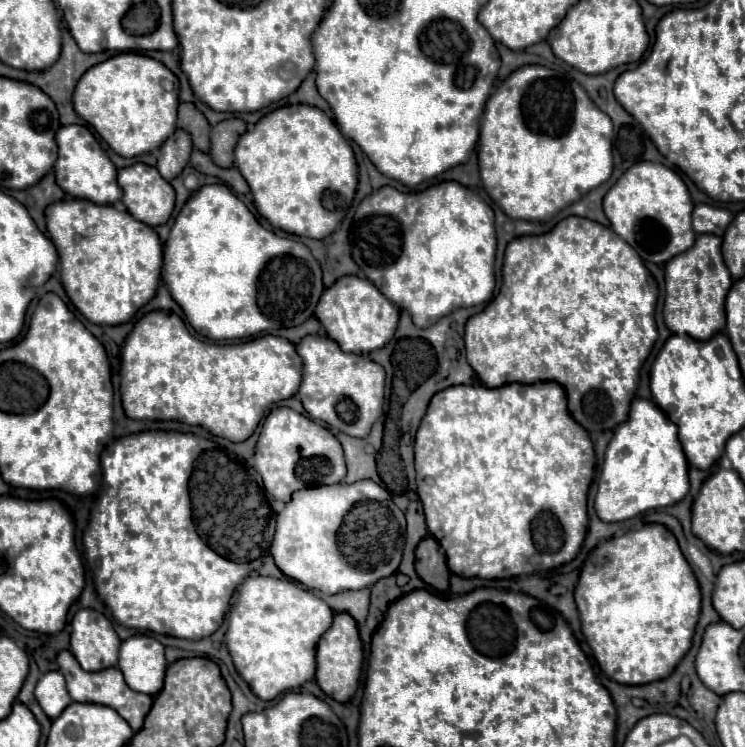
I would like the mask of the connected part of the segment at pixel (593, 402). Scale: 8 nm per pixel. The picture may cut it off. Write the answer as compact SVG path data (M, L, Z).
M568 216L564 220L560 220L550 232L546 234L538 234L538 236L518 236L514 238L504 254L504 268L502 268L502 288L498 292L498 296L476 316L472 316L466 322L466 334L464 334L464 342L466 342L466 358L468 364L474 368L474 372L478 374L480 382L488 388L498 388L502 384L510 384L510 382L522 382L522 384L532 384L538 380L552 380L558 382L566 388L568 392L568 410L572 414L572 418L584 426L588 432L596 432L596 430L614 430L618 424L622 424L628 418L630 412L630 402L636 394L636 384L638 384L638 372L642 362L646 360L646 356L652 350L652 344L658 338L658 330L656 330L656 322L654 322L654 306L656 306L656 296L658 296L658 284L654 280L654 276L646 270L642 258L638 256L638 252L624 242L616 232L610 232L606 226L588 220L588 218L580 218L580 216Z

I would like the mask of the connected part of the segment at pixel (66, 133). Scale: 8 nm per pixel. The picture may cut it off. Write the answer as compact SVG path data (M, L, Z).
M62 126L56 134L58 144L58 160L54 164L58 186L74 198L90 198L90 202L98 204L114 204L122 198L122 190L116 184L116 166L110 162L94 134L82 126Z

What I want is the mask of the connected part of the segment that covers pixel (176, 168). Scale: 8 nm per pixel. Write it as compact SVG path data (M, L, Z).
M178 128L162 146L160 146L160 156L158 156L158 170L160 174L170 182L174 180L182 168L188 164L192 152L192 140L190 134L182 128Z

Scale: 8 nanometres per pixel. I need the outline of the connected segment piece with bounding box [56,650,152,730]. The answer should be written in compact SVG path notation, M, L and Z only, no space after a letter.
M62 650L56 658L60 672L66 678L66 686L68 686L68 694L72 696L74 702L94 702L94 704L104 704L114 708L130 726L132 730L140 730L144 716L148 714L150 706L152 706L152 698L148 694L140 694L134 692L126 682L124 676L118 668L106 668L106 670L98 670L98 672L86 672L82 670L82 666L78 664L78 660L72 656L70 650Z

